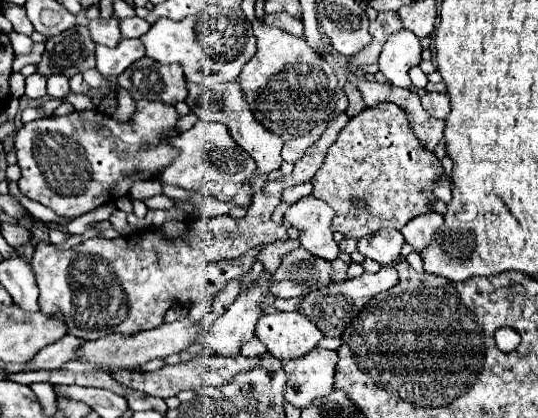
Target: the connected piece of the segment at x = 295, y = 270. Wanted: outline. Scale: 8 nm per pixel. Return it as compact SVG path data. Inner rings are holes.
M303 247L281 257L279 269L271 275L271 295L301 297L307 291L327 287L331 283L331 263L303 251Z

